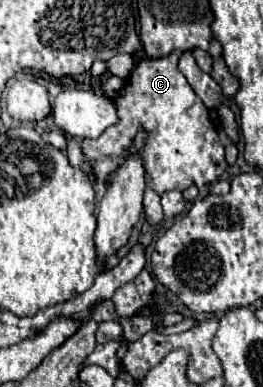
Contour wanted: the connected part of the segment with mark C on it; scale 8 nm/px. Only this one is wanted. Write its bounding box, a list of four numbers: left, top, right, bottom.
[81,52,225,196]

